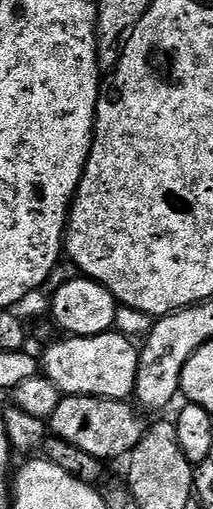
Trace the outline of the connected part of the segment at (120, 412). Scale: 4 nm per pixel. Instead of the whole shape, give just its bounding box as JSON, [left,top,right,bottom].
[49,395,145,460]

